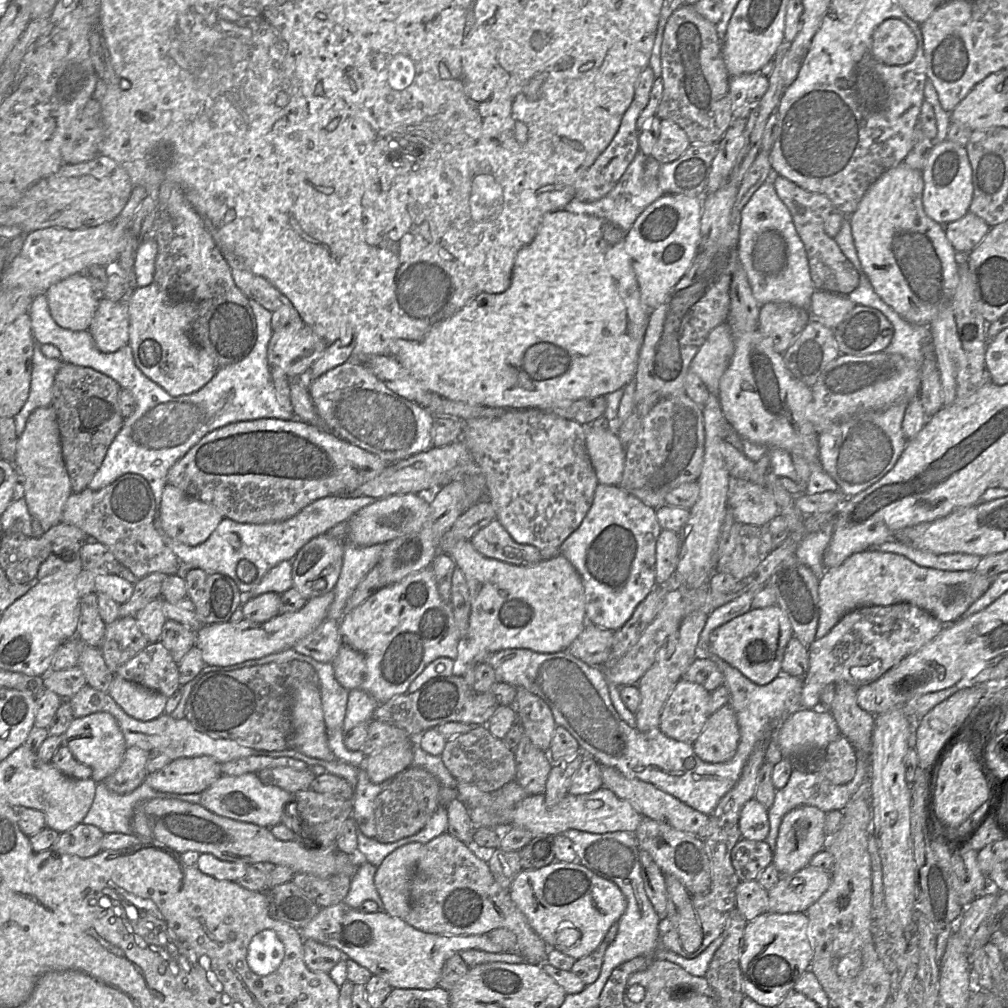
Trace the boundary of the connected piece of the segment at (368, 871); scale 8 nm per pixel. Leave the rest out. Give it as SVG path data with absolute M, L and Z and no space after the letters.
M358 854L358 867L352 878L350 890L343 900L349 907L358 909L366 900L372 900L379 910L383 910L383 902L374 884L377 867L365 861Z

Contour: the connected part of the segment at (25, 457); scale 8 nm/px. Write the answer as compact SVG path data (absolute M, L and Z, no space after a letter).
M53 406L39 407L31 413L23 433L18 437L13 465L25 478L24 498L31 517L39 521L45 532L59 524L72 488L62 455L58 420Z

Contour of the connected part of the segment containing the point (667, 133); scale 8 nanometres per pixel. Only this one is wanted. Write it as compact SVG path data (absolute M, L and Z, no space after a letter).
M662 119L660 135L651 155L658 162L669 163L678 159L691 145L685 131L670 119Z

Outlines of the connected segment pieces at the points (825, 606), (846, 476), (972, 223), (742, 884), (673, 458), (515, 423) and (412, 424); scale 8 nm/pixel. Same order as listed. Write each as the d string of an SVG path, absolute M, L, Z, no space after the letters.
M855 553L841 565L825 569L819 578L820 616L816 639L827 635L846 613L865 606L910 603L929 612L944 625L952 624L988 590L995 578L975 571L943 571L922 567L894 553Z
M907 403L881 411L863 411L831 426L818 435L819 459L824 471L846 497L864 491L888 473L906 445L902 421Z
M967 212L963 217L944 225L945 235L958 254L968 254L991 229L977 215Z
M757 880L740 881L736 888L735 908L751 921L767 911L768 892Z
M687 394L668 397L656 403L642 421L641 427L626 447L626 458L620 486L645 505L658 509L665 506L665 496L677 486L697 481L704 459L703 407L693 402Z
M538 408L507 409L498 417L471 418L463 422L462 440L470 450L474 463L486 478L486 497L494 506L496 519L503 525L517 543L532 545L538 550L556 550L581 524L593 502L594 492L599 484L586 448L586 426L576 420L561 417L549 410Z
M349 360L313 379L307 390L318 415L334 435L388 463L433 447L431 430L435 417L388 389L357 360Z

